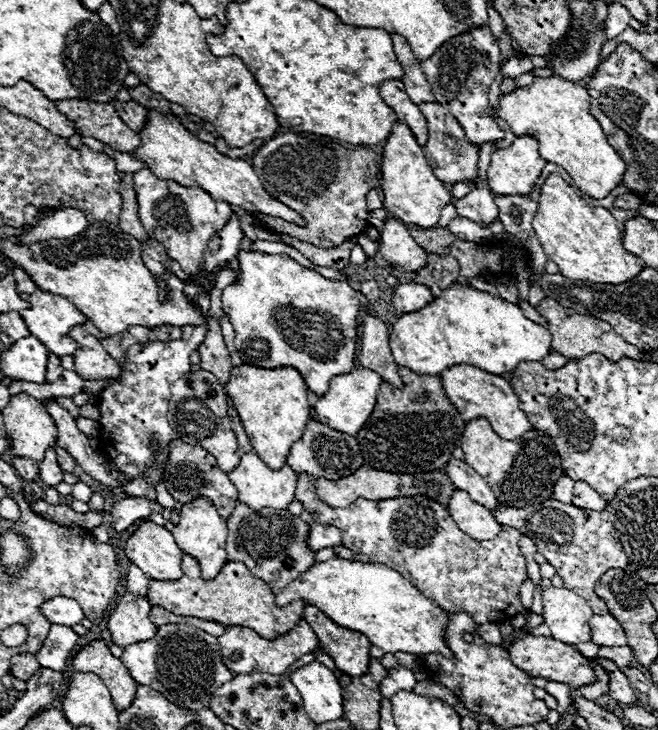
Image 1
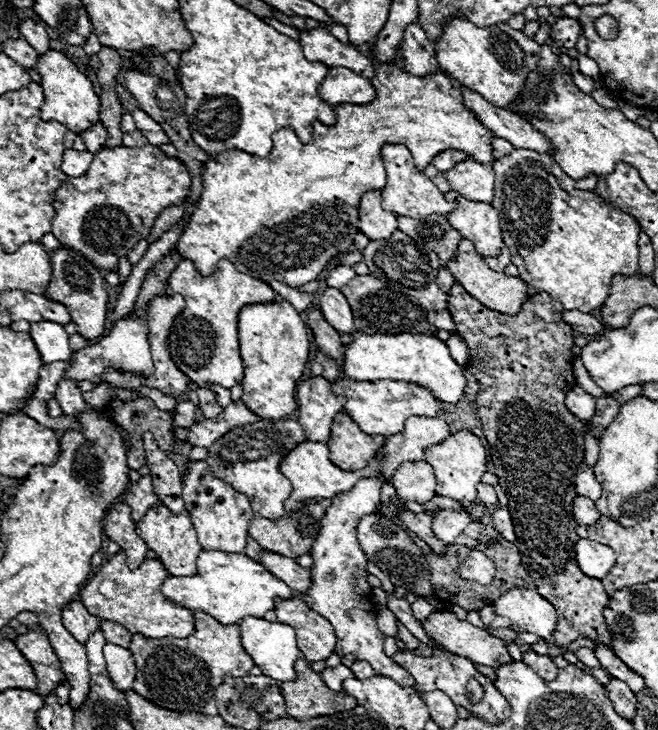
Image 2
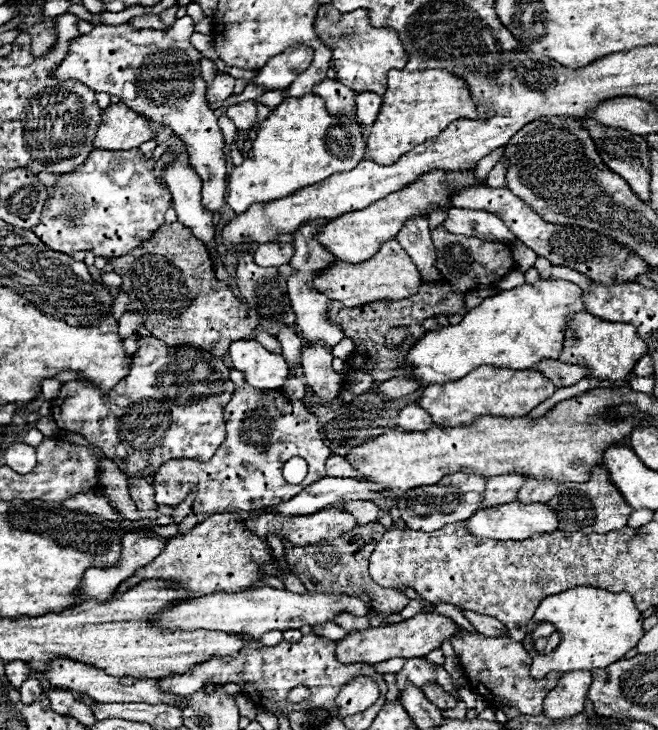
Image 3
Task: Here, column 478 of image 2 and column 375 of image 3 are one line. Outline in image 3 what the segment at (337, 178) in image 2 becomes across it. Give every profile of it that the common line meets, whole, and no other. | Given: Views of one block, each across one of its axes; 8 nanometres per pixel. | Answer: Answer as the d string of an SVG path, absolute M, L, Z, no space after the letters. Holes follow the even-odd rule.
M392 70L388 72L388 90L382 96L382 108L374 122L374 126L368 130L368 152L366 158L374 160L376 164L392 164L418 144L424 144L426 140L438 136L452 120L458 118L476 118L478 108L472 100L472 94L468 94L468 84L460 80L460 76L444 70L424 70L424 72L406 72L406 70Z

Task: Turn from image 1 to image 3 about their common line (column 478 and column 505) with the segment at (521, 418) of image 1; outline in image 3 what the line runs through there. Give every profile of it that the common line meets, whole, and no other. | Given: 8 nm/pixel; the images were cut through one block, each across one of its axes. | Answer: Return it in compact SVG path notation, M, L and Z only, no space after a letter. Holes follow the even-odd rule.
M480 366L460 380L426 386L418 404L430 412L434 424L438 426L466 426L478 420L480 416L526 416L538 404L548 400L556 390L558 386L554 386L548 378L534 370L506 370Z

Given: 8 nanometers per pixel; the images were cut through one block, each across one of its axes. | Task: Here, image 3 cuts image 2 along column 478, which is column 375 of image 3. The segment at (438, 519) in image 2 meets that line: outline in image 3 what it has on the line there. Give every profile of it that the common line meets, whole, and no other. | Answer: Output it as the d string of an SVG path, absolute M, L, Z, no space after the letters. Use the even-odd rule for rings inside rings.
M342 500L344 510L348 510L350 514L356 516L358 524L364 526L368 522L374 522L378 516L378 506L374 502L366 502L366 500Z

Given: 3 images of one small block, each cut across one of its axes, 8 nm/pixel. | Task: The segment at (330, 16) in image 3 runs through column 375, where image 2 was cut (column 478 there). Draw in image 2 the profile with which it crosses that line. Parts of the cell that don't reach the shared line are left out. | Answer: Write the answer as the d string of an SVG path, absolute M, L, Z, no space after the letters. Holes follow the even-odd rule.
M464 16L448 18L434 48L440 68L500 108L506 108L508 102L522 92L526 74L536 68L536 62L540 60L540 44L528 38L522 30L514 30L502 22L492 24L490 28L478 28Z

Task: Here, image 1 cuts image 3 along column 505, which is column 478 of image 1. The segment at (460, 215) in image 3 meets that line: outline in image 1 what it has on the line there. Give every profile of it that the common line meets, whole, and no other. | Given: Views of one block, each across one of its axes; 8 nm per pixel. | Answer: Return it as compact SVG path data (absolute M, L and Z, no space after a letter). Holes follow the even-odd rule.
M464 216L454 218L454 220L448 224L448 230L450 230L454 236L458 236L460 240L466 240L466 242L484 242L484 240L488 240L488 238L504 232L502 222L500 222L498 218L496 218L494 222L490 222L490 224L480 226L480 224L472 222L472 220L464 218Z

